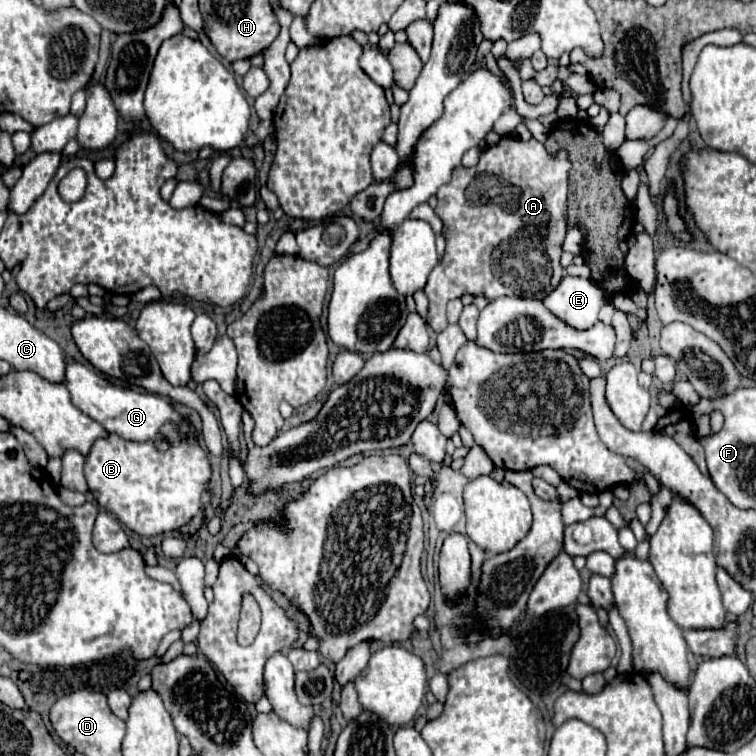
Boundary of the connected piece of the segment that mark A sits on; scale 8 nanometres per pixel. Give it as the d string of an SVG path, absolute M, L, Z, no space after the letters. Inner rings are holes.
M501 138L497 144L485 148L475 168L455 168L453 180L439 188L437 192L437 216L445 224L447 250L443 262L439 262L429 274L425 294L429 298L427 324L441 332L447 326L445 306L453 298L463 294L485 296L495 300L499 296L523 296L543 300L553 292L561 278L563 268L559 264L561 244L567 232L567 172L571 170L571 160L567 150L557 154L547 154L545 146L535 138L523 142L519 138ZM481 176L493 176L497 188L473 188Z

